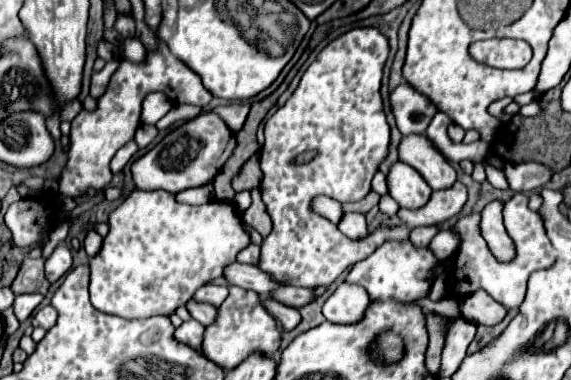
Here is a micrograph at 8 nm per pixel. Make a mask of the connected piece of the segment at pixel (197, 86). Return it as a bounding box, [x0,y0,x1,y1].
[60,38,212,196]

